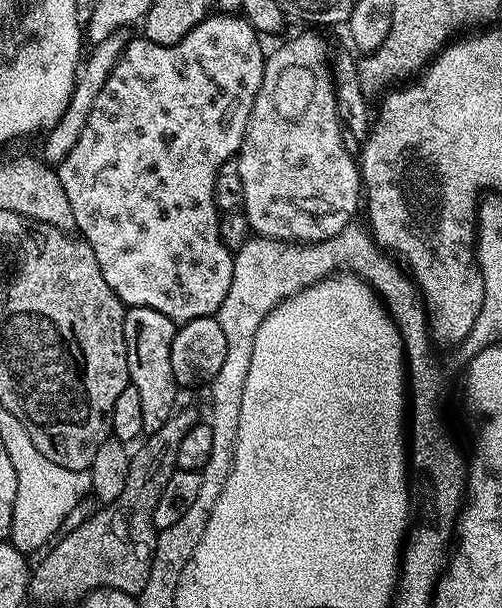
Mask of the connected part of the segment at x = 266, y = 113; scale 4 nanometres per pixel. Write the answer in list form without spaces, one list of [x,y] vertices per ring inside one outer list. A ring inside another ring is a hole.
[[[311,31],[295,35],[266,56],[261,89],[257,89],[237,156],[241,185],[245,189],[241,209],[247,214],[252,232],[265,239],[284,239],[287,243],[320,243],[351,224],[356,218],[355,210],[361,207],[361,176],[356,156],[353,151],[351,155],[346,142],[339,124],[327,43]]]

